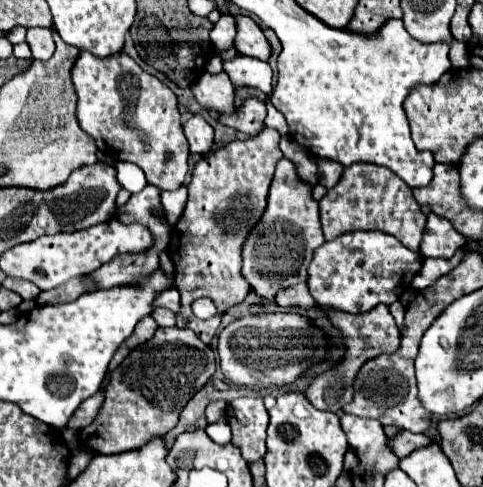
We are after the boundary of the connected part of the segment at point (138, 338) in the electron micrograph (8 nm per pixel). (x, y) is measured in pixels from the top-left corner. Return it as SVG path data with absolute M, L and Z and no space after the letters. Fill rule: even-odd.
M145 316L145 318L135 326L135 332L129 336L129 340L125 340L125 342L119 346L119 352L115 352L115 356L113 356L113 360L111 360L111 368L119 366L121 360L131 352L131 348L147 342L147 340L155 334L155 330L157 330L155 320L153 320L151 316Z

